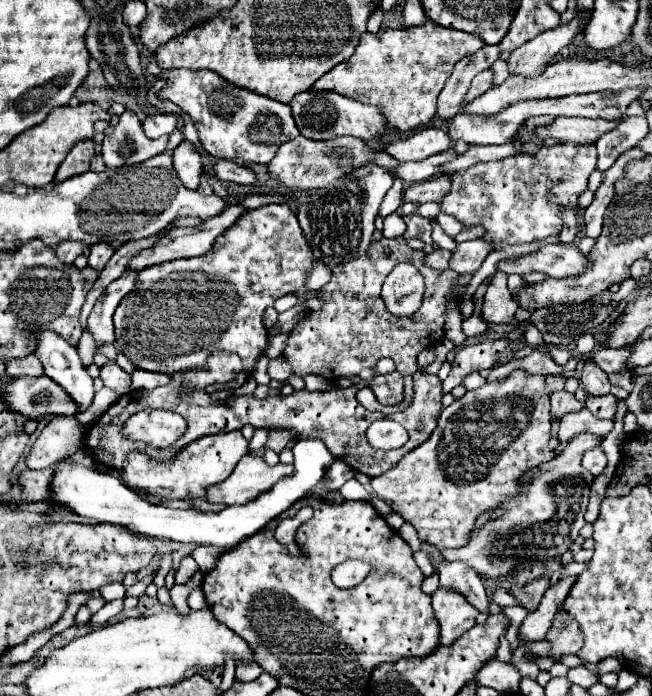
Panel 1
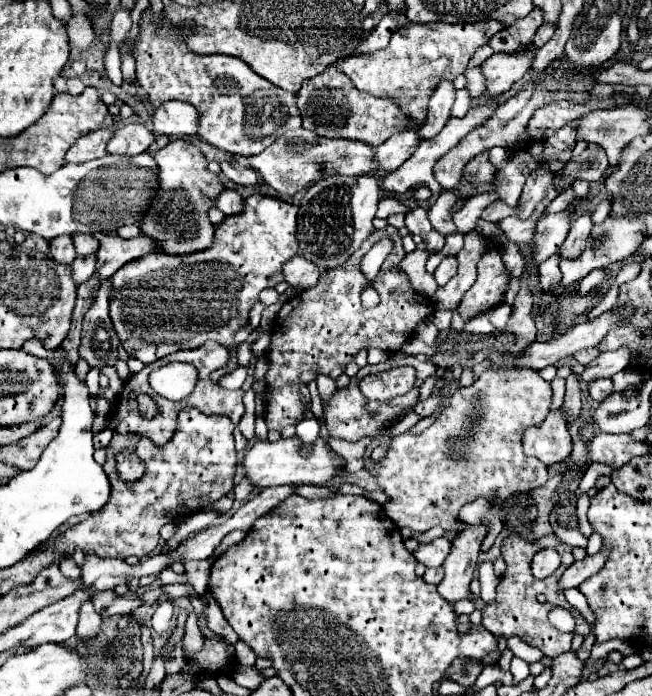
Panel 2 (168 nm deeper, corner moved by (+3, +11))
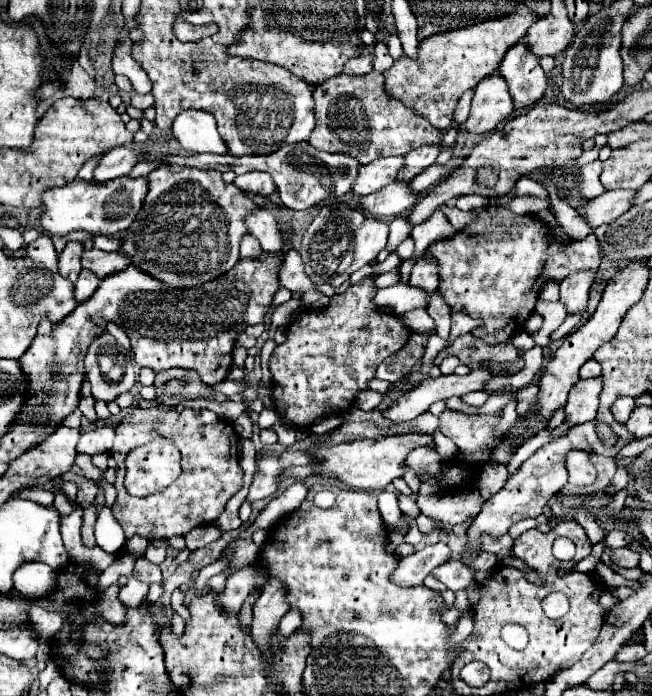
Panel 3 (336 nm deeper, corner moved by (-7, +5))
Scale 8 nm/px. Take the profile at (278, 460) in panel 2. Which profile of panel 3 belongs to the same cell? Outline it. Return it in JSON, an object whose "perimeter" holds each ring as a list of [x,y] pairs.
{"perimeter":[[[403,435],[403,437],[377,437],[377,439],[357,439],[353,443],[341,443],[341,445],[333,445],[333,447],[319,447],[319,451],[315,453],[315,457],[319,457],[319,463],[313,463],[315,469],[321,471],[321,477],[331,479],[331,481],[341,481],[351,489],[359,489],[359,491],[381,491],[385,489],[393,479],[403,477],[403,467],[407,461],[407,455],[417,449],[417,447],[435,447],[435,441],[431,435]]]}

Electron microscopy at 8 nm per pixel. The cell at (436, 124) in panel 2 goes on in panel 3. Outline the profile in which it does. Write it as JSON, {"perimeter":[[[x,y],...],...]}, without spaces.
{"perimeter":[[[423,145],[423,147],[417,147],[417,149],[409,151],[403,157],[403,171],[399,171],[397,181],[399,183],[409,183],[425,167],[429,167],[429,165],[435,163],[439,151],[441,151],[441,145]]]}

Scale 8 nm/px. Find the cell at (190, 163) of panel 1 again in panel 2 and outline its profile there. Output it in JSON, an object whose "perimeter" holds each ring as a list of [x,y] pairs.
{"perimeter":[[[173,139],[167,147],[155,153],[155,161],[159,165],[161,187],[145,219],[141,221],[143,233],[155,237],[161,243],[161,251],[171,255],[207,249],[213,241],[213,225],[207,219],[211,205],[207,203],[207,199],[223,191],[219,175],[211,175],[207,171],[207,159],[187,139]]]}

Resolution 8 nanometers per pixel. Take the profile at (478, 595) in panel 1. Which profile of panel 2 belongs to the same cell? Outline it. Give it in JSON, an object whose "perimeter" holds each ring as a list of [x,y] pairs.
{"perimeter":[[[441,537],[441,539],[435,539],[435,541],[431,541],[431,543],[419,545],[417,553],[413,553],[413,555],[415,555],[415,559],[417,559],[419,563],[423,563],[425,567],[435,567],[435,569],[439,569],[439,567],[443,565],[445,557],[449,555],[449,549],[451,549],[451,541],[447,541],[445,537]]]}

